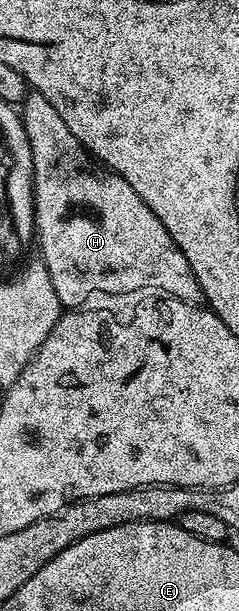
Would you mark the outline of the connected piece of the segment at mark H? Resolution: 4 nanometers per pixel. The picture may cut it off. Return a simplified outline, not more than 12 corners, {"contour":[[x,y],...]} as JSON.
{"contour":[[25,95],[40,258],[60,304],[198,277],[121,175],[83,171],[58,109]]}

